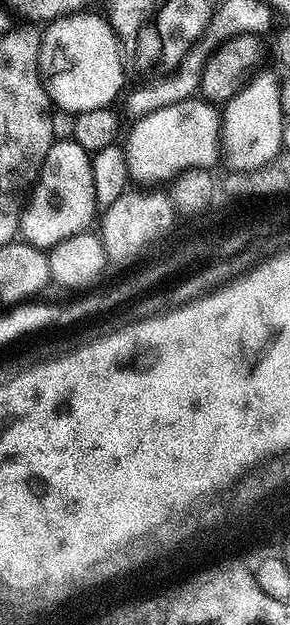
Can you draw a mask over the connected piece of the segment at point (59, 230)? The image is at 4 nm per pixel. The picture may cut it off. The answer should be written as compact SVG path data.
M54 141L21 211L20 237L32 246L48 251L71 236L86 233L98 214L95 180L91 180L91 156L79 148L77 142Z

